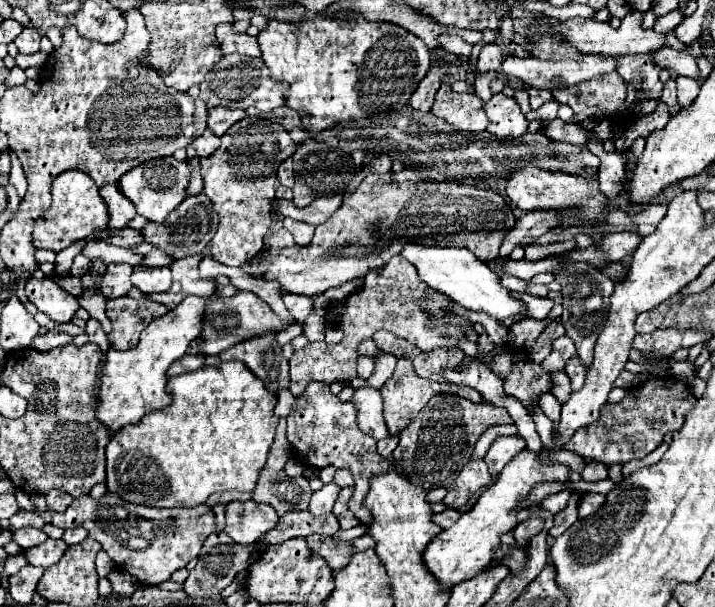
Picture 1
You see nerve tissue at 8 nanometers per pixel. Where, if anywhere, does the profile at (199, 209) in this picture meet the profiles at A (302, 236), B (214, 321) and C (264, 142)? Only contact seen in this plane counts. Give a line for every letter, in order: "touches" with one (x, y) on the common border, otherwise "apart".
A: apart
B: apart
C: touches (218, 217)

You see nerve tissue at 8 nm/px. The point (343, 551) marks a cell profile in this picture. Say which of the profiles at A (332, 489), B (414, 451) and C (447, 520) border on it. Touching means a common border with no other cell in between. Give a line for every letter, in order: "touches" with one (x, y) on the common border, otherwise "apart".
A: apart
B: apart
C: apart

